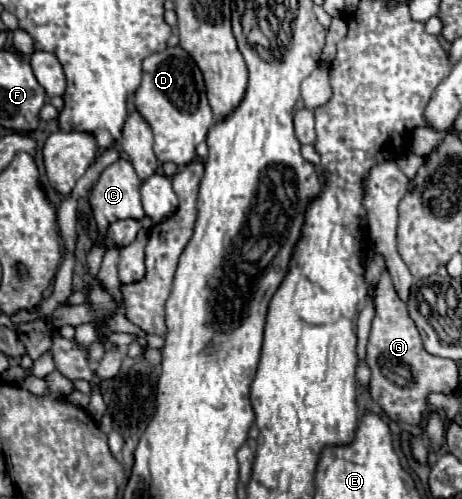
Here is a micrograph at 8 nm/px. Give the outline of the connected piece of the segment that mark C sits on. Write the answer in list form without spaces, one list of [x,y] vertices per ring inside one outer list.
[[[119,158],[117,162],[113,162],[111,166],[107,166],[107,168],[101,172],[99,180],[93,184],[91,194],[89,194],[89,204],[91,204],[93,218],[95,218],[97,224],[98,242],[96,242],[95,246],[91,249],[87,258],[87,271],[91,276],[97,275],[106,252],[106,248],[104,244],[101,244],[102,241],[100,238],[104,236],[108,225],[111,224],[111,222],[115,222],[115,220],[127,220],[127,218],[141,220],[141,218],[145,216],[143,206],[141,206],[141,198],[139,198],[139,188],[141,188],[141,180],[137,178],[137,174],[135,174],[131,162],[125,160],[125,158]]]

